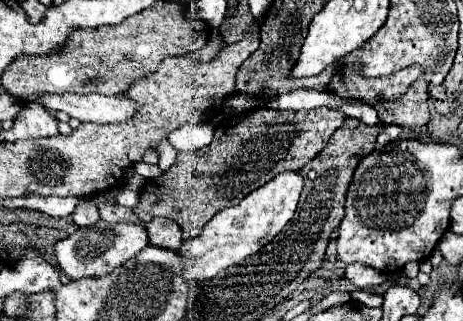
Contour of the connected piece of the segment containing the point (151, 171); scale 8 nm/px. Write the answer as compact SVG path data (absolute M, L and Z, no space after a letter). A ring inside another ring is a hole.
M138 163L138 165L134 165L134 169L136 169L136 173L140 173L144 179L154 179L154 177L158 177L158 175L162 173L158 165L148 165L148 163Z

